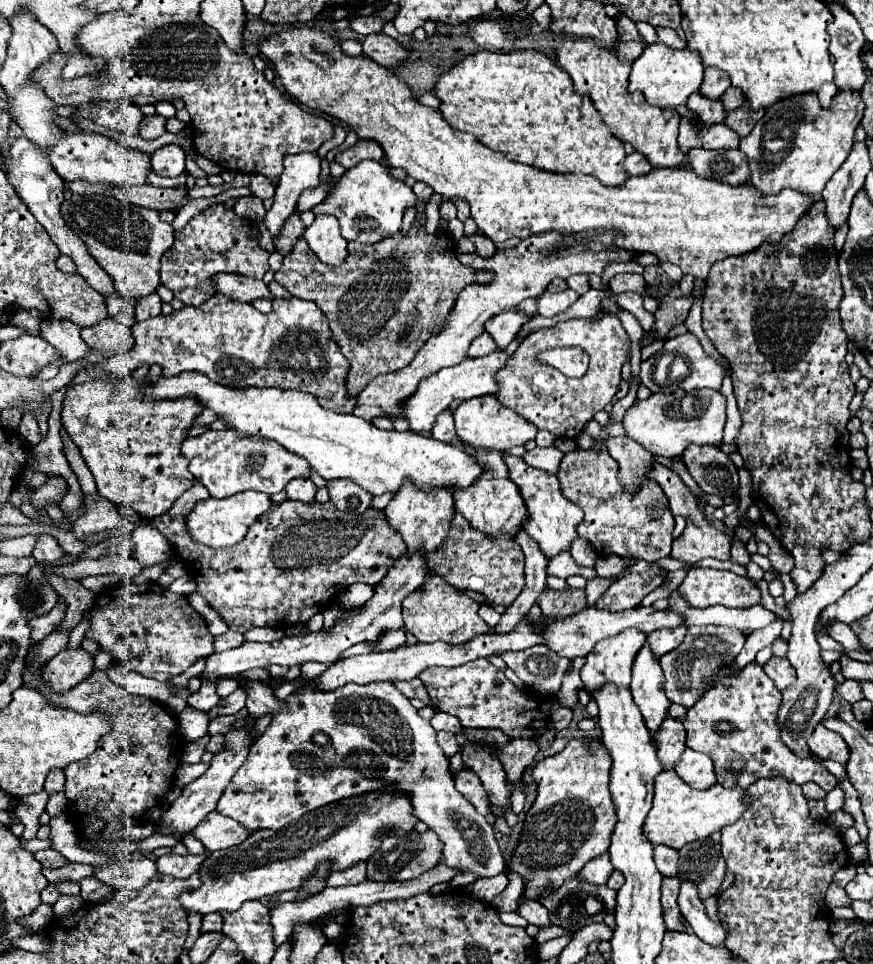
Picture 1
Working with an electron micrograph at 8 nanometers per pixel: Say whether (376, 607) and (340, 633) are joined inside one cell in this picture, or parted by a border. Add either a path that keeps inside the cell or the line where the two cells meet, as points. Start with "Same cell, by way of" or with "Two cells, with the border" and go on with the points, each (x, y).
Same cell, by way of (356, 624)

